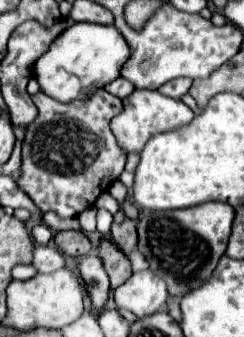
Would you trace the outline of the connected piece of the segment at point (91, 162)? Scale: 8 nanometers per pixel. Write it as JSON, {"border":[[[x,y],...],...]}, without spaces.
{"border":[[[98,90],[88,100],[70,104],[56,102],[44,92],[32,96],[38,116],[26,128],[22,140],[22,166],[16,180],[42,212],[56,212],[60,218],[74,218],[90,208],[94,200],[122,174],[126,156],[120,152],[110,130],[110,120],[122,112],[122,100]]]}

